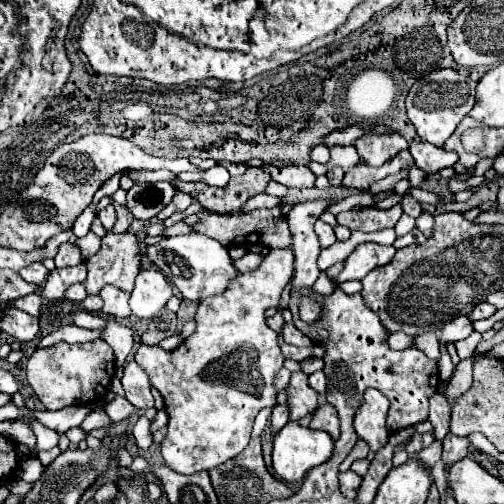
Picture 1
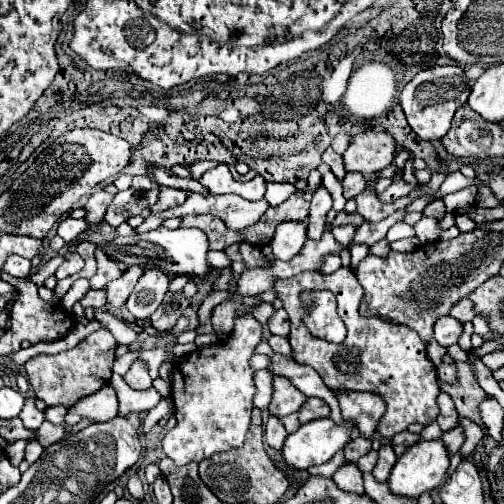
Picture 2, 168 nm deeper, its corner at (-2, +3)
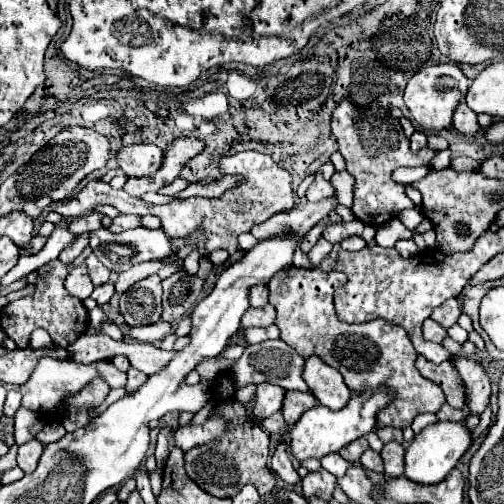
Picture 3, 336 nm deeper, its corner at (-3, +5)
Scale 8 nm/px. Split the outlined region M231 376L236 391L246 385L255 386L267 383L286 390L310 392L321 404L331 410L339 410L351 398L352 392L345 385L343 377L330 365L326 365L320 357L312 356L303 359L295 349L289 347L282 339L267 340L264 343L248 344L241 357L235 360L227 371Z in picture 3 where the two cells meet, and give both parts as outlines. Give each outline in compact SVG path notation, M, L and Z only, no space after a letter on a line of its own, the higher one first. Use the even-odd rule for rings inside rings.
M282 339L267 340L264 343L248 344L241 357L235 360L227 374L231 376L236 391L241 390L246 385L255 386L267 383L276 385L286 390L296 390L308 392L308 385L303 379L303 365L306 359L299 356L295 349L289 347Z
M312 356L304 362L303 379L308 392L313 394L318 404L331 410L339 410L351 398L352 392L345 385L343 377L320 357Z

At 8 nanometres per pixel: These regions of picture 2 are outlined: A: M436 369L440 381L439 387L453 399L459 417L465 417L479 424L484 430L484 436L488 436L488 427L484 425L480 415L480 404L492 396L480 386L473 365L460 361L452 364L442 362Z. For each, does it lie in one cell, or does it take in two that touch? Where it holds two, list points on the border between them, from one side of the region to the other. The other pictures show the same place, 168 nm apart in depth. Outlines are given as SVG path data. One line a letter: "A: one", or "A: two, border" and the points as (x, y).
A: two, border (456, 362), (454, 366), (457, 369), (457, 381), (450, 384), (445, 381), (440, 382)

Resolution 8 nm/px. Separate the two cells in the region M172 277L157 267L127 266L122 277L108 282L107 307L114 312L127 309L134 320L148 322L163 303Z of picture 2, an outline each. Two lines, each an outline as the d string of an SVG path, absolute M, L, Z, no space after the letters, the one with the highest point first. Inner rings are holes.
M127 266L122 277L108 282L105 291L107 295L107 307L114 312L124 309L131 291L136 286L138 278L142 275L143 266Z
M157 267L143 268L125 306L134 320L143 322L141 319L144 319L144 322L148 322L157 307L163 303L171 279L165 270L158 270Z

